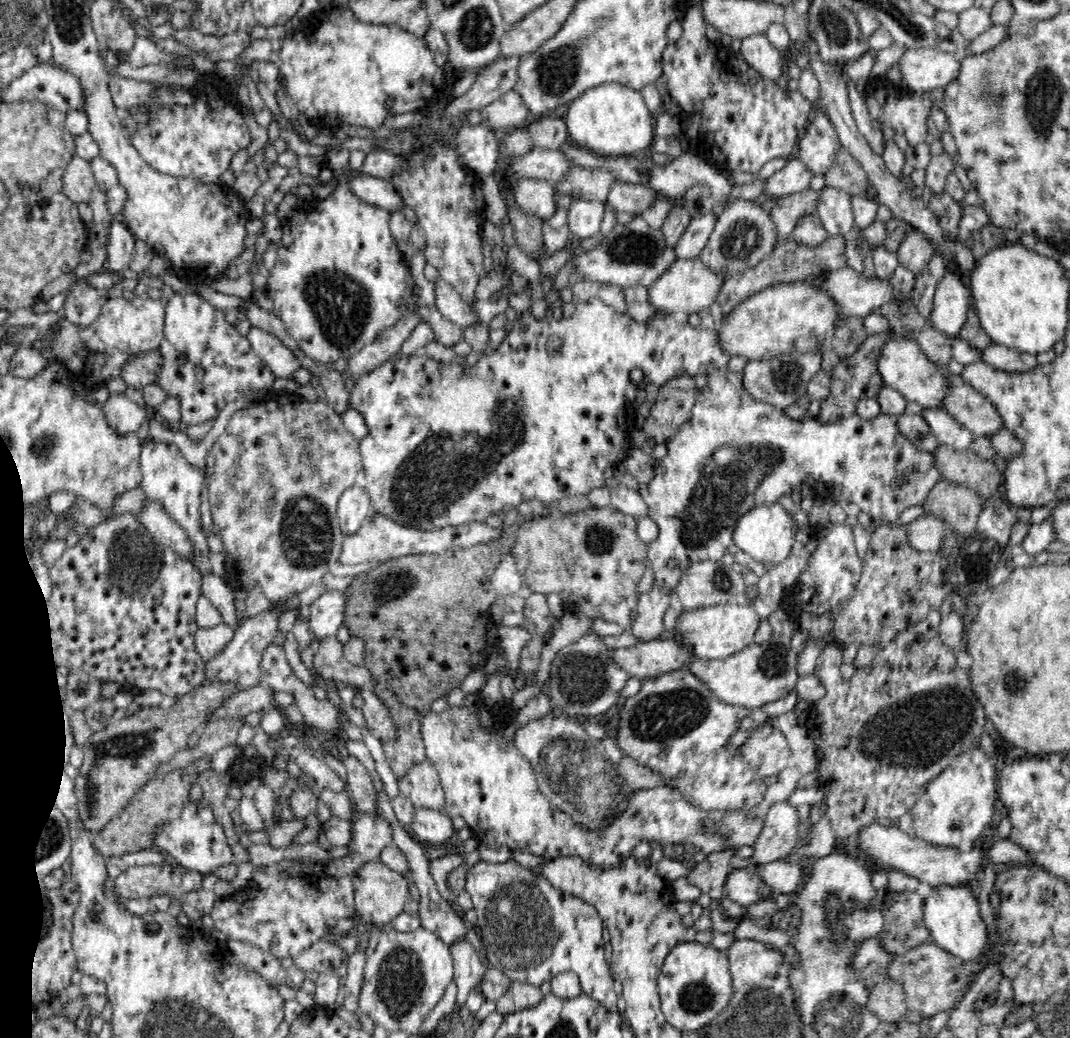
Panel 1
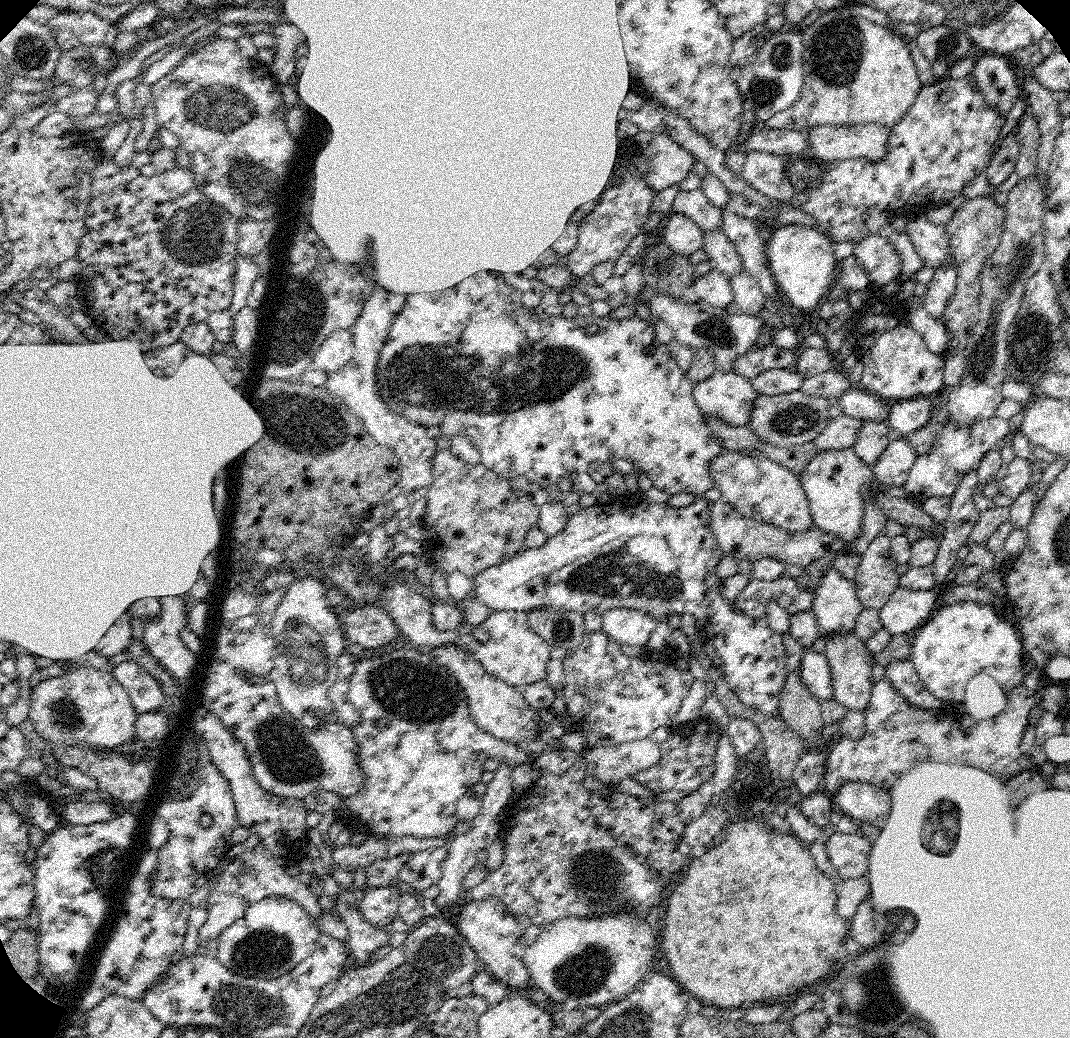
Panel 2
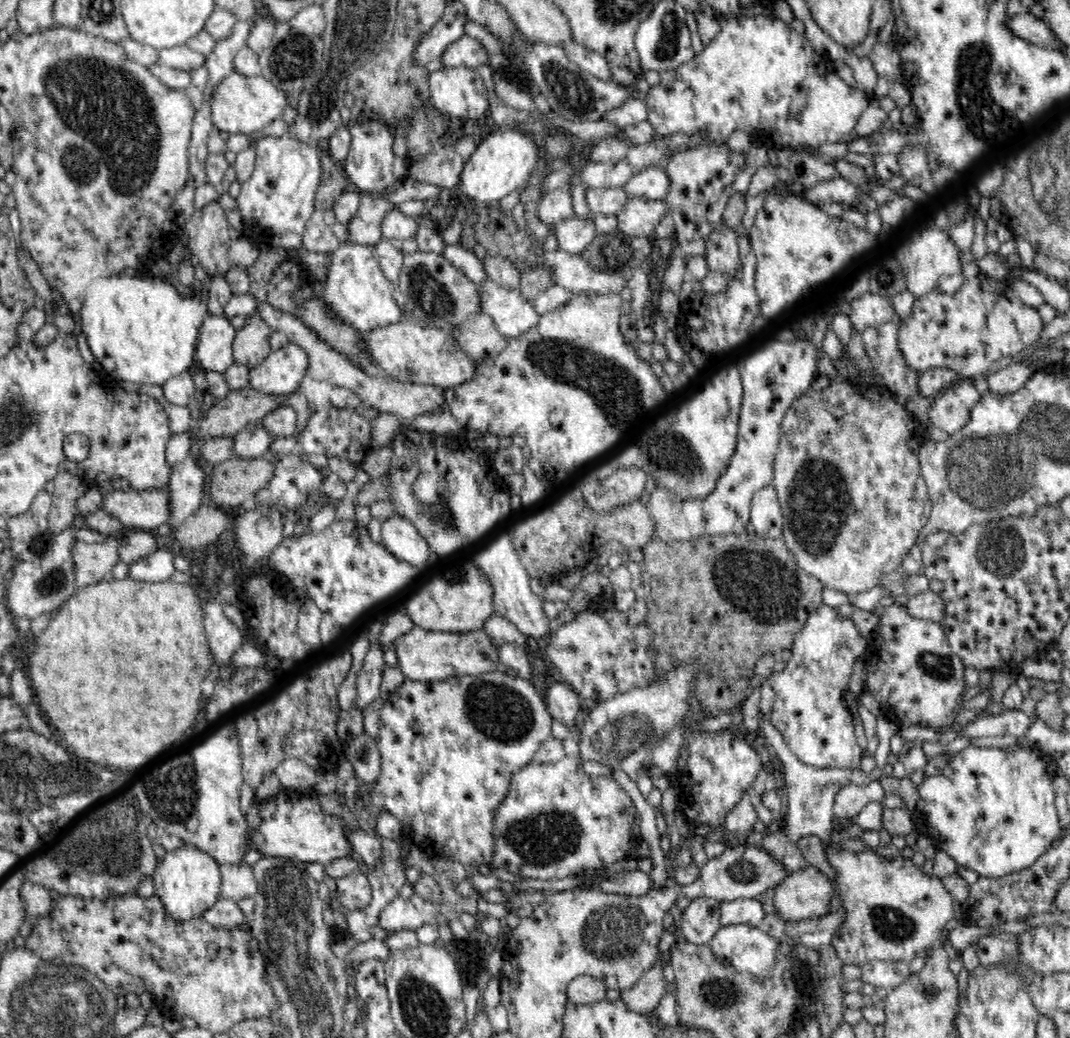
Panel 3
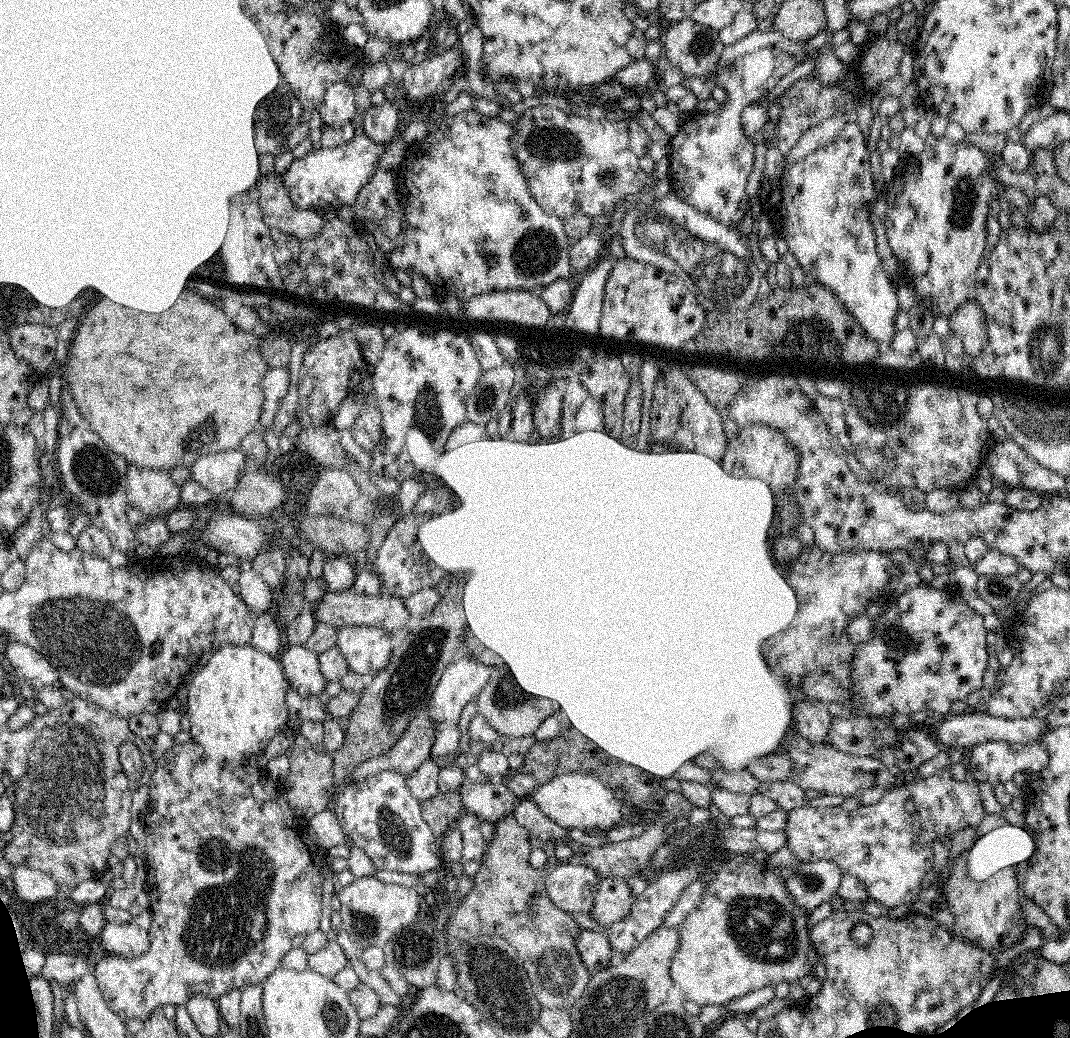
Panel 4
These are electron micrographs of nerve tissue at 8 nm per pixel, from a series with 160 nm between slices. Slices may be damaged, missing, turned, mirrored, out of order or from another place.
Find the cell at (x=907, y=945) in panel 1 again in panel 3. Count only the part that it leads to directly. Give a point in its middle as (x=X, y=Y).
(x=225, y=914)

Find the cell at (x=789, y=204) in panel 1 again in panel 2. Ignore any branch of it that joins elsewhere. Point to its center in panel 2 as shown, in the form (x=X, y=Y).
(x=841, y=432)

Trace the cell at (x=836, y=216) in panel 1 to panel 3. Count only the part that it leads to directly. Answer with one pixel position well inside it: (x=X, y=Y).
(x=317, y=236)

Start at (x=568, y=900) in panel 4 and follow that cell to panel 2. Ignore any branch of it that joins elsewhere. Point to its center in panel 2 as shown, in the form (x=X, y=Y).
(x=876, y=256)

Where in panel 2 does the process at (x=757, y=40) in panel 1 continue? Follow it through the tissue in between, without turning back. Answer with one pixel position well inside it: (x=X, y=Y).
(x=942, y=288)

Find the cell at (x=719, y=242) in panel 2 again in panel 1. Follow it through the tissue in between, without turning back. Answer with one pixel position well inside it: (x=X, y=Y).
(x=589, y=184)

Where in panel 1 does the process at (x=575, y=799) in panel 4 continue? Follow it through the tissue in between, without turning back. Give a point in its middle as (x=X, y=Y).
(x=608, y=118)

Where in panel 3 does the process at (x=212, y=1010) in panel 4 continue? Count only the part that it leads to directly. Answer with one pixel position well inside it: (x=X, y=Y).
(x=34, y=14)

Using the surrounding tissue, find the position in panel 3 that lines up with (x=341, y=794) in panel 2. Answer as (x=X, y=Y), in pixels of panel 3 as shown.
(x=463, y=834)

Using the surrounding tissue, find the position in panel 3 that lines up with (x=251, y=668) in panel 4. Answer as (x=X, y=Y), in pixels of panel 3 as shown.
(x=171, y=363)

